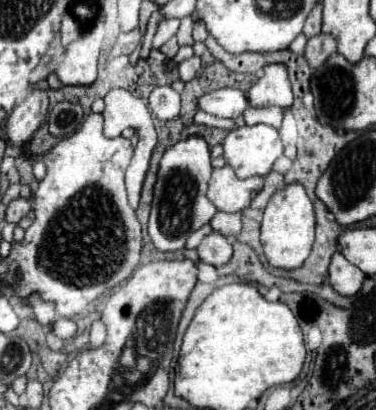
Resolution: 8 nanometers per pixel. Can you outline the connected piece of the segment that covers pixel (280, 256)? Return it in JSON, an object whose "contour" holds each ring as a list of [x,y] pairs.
{"contour":[[[289,183],[277,189],[275,195],[269,199],[261,221],[261,243],[267,261],[273,267],[297,269],[307,259],[313,239],[315,239],[315,205],[307,197],[305,187],[301,183]]]}

